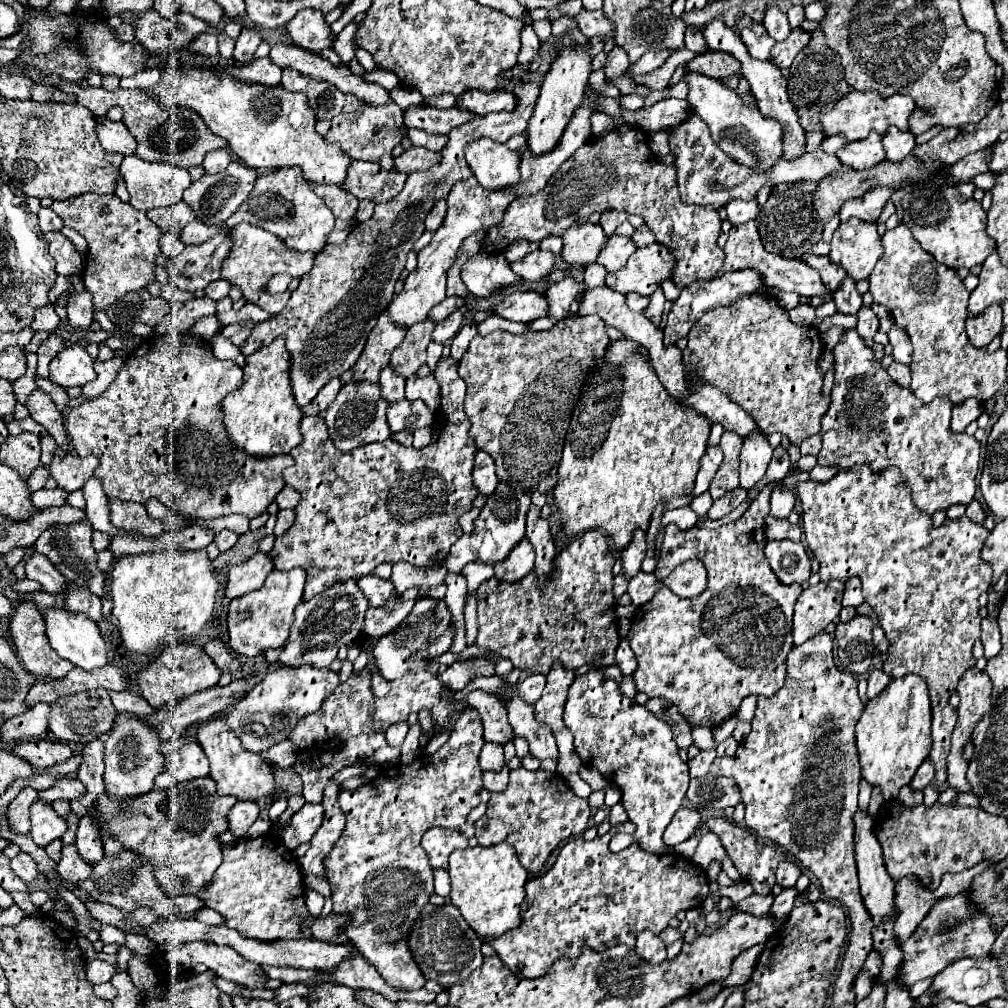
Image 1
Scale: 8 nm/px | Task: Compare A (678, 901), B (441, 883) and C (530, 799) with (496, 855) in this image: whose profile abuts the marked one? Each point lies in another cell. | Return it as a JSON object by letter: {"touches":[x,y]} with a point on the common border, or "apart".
{"A":{"touches":[524,895]},"B":{"touches":[449,881]},"C":{"touches":[515,853]}}

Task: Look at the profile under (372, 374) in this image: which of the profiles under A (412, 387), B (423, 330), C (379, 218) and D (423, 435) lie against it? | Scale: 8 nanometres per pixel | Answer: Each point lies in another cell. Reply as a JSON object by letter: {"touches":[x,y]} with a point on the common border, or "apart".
{"A":"apart","B":{"touches":[396,347]},"C":{"touches":[367,338]},"D":"apart"}

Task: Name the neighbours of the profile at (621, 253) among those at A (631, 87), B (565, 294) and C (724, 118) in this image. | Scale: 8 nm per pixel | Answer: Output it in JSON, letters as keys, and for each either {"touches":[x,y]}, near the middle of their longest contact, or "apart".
{"A":"apart","B":"apart","C":"apart"}

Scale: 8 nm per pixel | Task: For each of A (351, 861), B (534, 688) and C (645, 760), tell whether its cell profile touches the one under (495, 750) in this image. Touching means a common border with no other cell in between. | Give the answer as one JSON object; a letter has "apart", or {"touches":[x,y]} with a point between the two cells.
{"A":{"touches":[478,757]},"B":"apart","C":"apart"}

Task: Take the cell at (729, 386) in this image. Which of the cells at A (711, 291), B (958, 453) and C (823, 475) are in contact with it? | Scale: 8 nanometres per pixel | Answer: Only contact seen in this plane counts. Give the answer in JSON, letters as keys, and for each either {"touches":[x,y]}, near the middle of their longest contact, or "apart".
{"A":{"touches":[716,307]},"B":{"touches":[824,415]},"C":"apart"}

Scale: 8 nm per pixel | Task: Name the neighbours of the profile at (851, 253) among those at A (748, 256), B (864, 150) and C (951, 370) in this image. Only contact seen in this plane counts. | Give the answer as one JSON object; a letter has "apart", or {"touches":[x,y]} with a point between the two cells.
{"A":"apart","B":"apart","C":{"touches":[879,258]}}

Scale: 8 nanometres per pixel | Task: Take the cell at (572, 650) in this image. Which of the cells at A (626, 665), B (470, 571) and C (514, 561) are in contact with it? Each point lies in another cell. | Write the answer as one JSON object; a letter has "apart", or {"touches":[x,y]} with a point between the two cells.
{"A":{"touches":[615,651]},"B":{"touches":[483,582]},"C":{"touches":[512,582]}}

